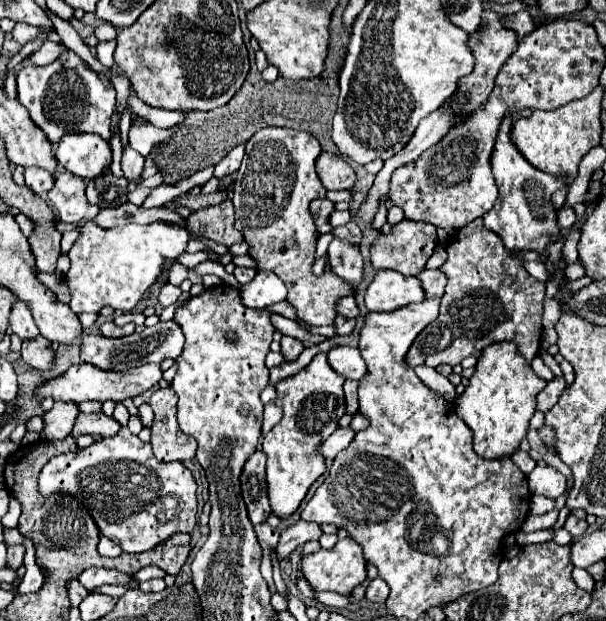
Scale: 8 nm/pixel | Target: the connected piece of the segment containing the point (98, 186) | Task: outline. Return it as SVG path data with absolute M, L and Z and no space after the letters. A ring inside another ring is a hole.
M102 175L102 179L92 179L86 187L86 199L98 207L122 205L128 201L128 181L124 177Z

